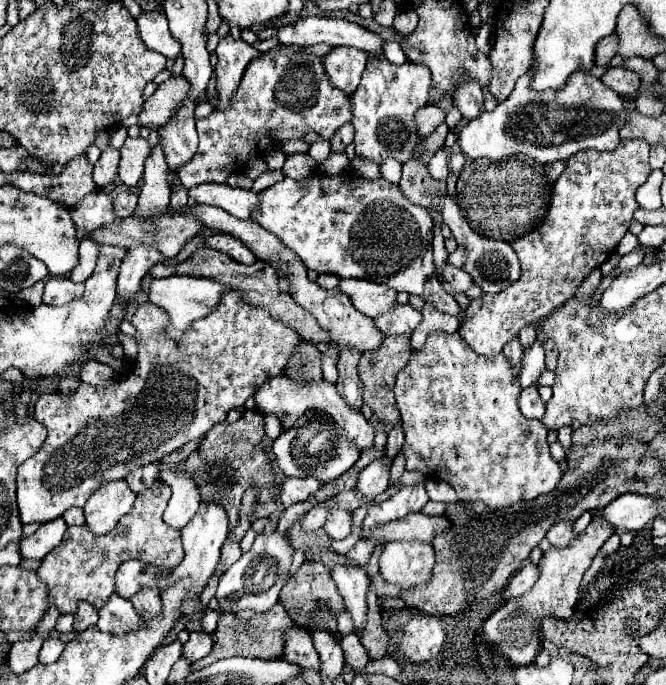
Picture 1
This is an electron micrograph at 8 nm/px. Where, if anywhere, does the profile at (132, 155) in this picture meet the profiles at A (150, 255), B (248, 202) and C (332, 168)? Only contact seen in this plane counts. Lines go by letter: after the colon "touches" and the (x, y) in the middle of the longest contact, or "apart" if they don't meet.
A: apart
B: apart
C: apart

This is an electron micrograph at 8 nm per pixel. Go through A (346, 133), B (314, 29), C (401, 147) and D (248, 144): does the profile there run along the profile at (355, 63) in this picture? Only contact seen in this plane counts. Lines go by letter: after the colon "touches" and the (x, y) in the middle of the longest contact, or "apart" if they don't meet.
A: apart
B: touches (351, 46)
C: touches (361, 76)
D: touches (330, 79)

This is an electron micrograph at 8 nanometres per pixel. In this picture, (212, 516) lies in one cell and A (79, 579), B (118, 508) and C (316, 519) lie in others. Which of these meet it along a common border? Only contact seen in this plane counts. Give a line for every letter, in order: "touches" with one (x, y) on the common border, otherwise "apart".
A: touches (182, 549)
B: apart
C: apart

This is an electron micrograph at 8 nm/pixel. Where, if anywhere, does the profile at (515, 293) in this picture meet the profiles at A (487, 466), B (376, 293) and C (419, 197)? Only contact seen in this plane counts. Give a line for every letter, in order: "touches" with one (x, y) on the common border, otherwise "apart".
A: touches (475, 350)
B: apart
C: apart

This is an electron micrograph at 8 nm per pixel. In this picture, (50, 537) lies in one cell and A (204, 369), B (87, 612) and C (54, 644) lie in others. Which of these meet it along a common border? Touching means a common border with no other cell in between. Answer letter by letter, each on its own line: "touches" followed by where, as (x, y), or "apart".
A: touches (51, 520)
B: apart
C: apart

